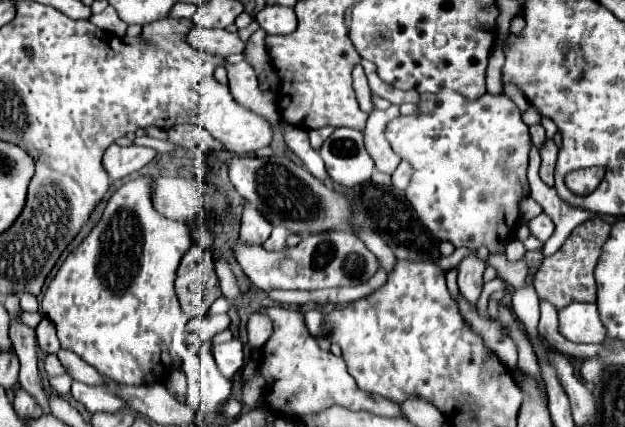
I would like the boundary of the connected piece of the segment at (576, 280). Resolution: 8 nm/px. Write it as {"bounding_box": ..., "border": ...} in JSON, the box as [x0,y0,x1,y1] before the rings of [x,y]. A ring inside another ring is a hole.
{"bounding_box":[535,217,609,309],"border":[[[595,217],[595,219],[587,219],[585,223],[577,225],[571,235],[567,237],[567,241],[561,245],[561,249],[543,259],[539,271],[535,273],[535,291],[539,295],[539,299],[553,303],[553,307],[563,309],[575,301],[583,301],[583,303],[595,303],[597,299],[597,285],[593,279],[593,267],[597,265],[597,259],[601,255],[601,247],[605,243],[605,239],[609,237],[609,223]]]}

